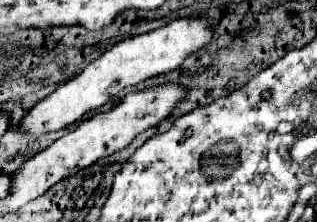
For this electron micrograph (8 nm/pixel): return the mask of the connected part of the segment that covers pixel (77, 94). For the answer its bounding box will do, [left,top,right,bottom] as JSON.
[16,17,212,137]

